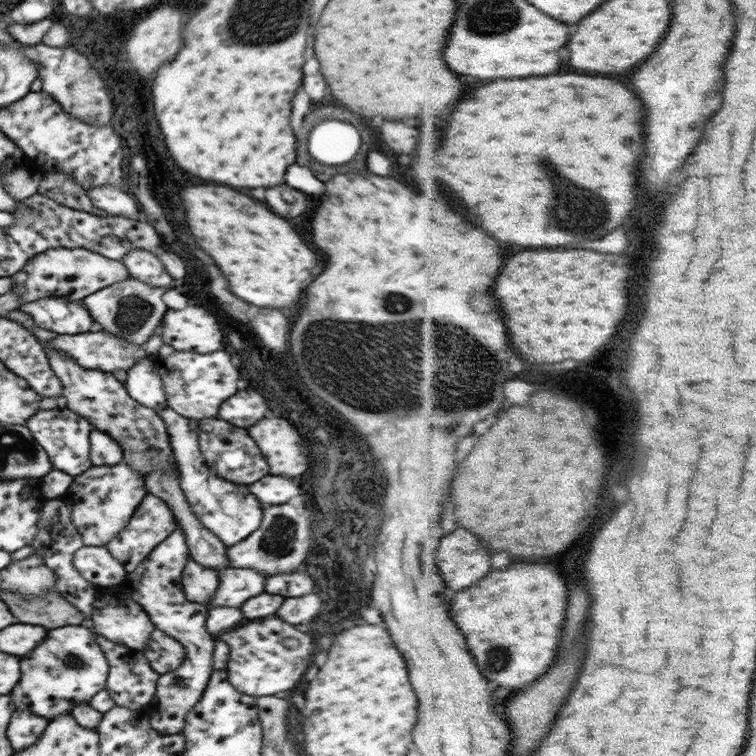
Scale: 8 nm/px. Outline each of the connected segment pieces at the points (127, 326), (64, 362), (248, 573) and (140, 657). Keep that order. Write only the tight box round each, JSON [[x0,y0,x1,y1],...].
[[82,278,166,346],[38,340,176,476],[210,568,266,606],[96,634,161,710]]

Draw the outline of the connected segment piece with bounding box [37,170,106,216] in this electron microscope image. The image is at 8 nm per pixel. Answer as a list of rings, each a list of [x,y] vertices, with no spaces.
[[[47,170],[38,185],[38,194],[50,198],[54,203],[66,205],[70,209],[84,210],[92,214],[106,216],[106,212],[98,210],[87,190],[84,190],[69,174]]]

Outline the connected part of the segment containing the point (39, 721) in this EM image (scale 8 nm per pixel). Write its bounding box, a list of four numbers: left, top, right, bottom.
[6,710,48,751]

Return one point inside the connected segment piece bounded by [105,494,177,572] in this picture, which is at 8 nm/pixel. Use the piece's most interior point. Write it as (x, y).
(153, 521)

